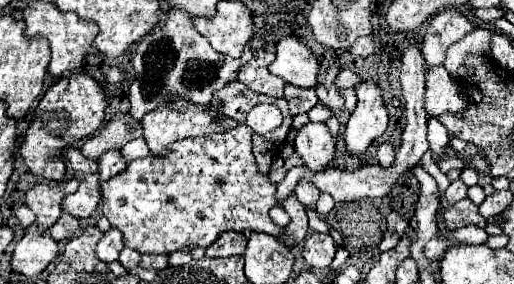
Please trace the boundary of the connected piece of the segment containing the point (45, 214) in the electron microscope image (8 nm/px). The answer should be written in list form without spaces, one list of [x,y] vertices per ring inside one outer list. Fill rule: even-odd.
[[[70,179],[70,181],[64,181],[64,185],[40,183],[26,191],[26,205],[36,215],[38,231],[46,231],[50,225],[56,223],[56,219],[60,217],[58,205],[62,205],[62,199],[68,193],[74,193],[76,189],[78,189],[78,179]]]

